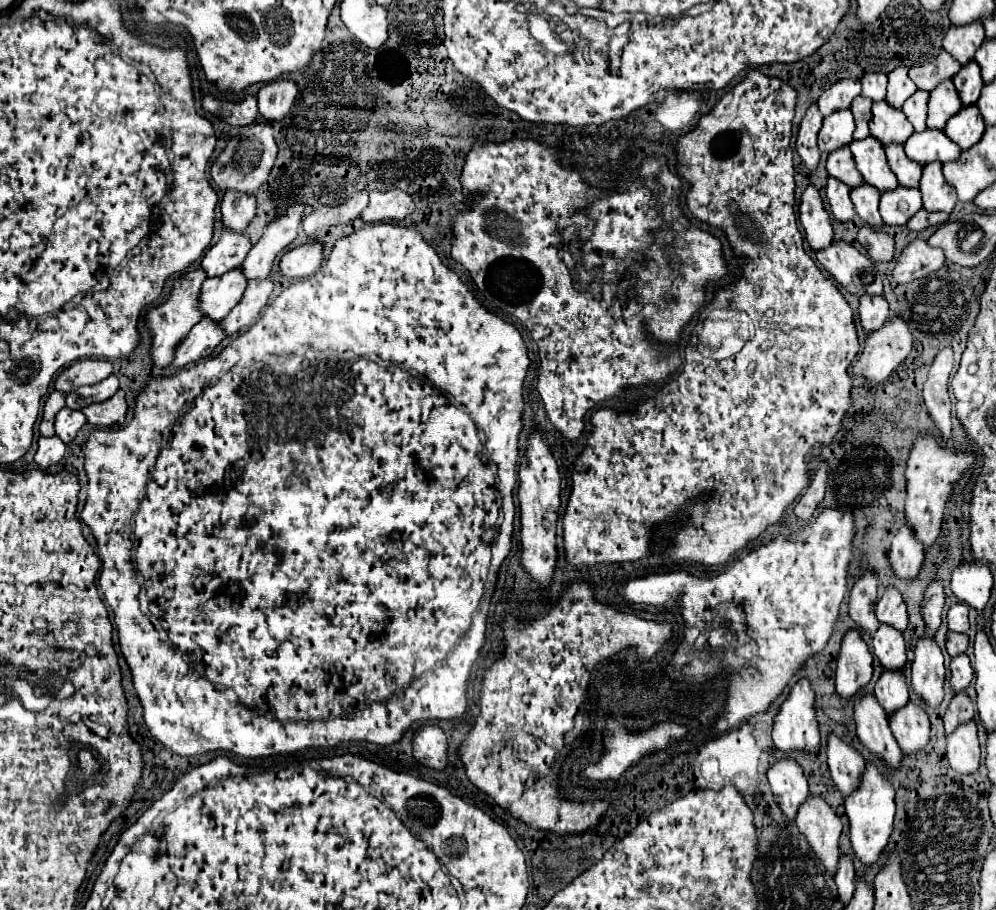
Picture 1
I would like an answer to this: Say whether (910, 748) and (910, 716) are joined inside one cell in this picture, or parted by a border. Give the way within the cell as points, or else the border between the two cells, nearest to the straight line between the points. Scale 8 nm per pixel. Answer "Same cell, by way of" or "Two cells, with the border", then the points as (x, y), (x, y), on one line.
Same cell, by way of (912, 744)

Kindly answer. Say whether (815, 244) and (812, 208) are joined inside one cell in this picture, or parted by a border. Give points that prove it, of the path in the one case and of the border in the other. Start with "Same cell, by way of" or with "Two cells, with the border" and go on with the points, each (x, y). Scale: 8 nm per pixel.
Same cell, by way of (814, 221)

